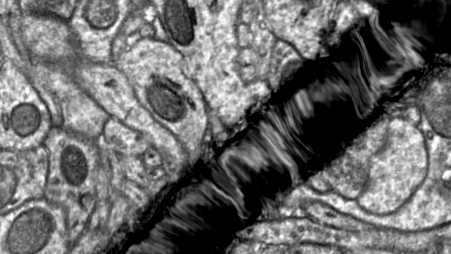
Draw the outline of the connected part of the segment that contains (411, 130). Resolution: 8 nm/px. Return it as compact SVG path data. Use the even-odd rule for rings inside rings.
M403 116L390 117L385 146L371 157L366 187L356 201L360 207L372 214L393 213L410 199L425 179L427 170L428 154L419 127Z

